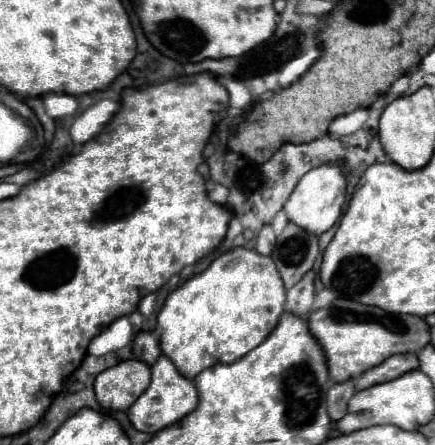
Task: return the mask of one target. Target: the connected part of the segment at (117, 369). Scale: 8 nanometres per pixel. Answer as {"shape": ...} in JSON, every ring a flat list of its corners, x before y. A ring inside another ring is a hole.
{"shape":[[129,358,103,370,95,380,95,394,107,410,127,410,151,382,151,366]]}

